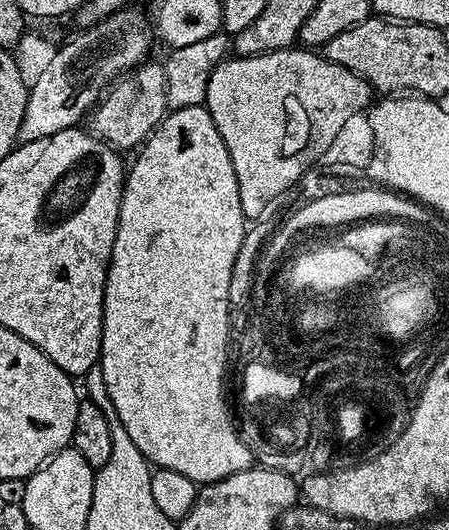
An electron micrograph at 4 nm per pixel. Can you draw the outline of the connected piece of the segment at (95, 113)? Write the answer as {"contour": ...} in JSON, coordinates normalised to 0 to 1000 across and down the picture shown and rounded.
{"contour":[[[325,115],[312,126],[298,126],[294,134],[272,142],[232,174],[229,185],[196,219],[194,232],[200,232],[196,238],[205,253],[263,287],[278,289],[285,277],[312,279],[372,215],[367,130],[356,117],[341,117]]]}

